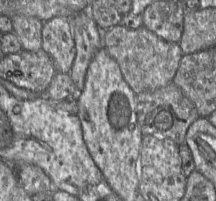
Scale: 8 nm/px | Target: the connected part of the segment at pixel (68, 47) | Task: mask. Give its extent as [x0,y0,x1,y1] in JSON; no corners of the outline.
[41,17,76,74]

